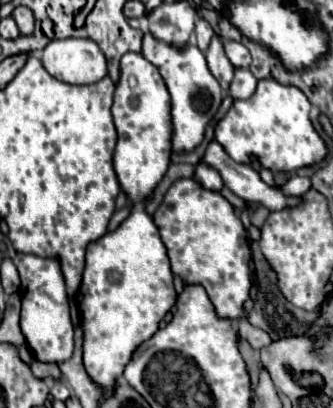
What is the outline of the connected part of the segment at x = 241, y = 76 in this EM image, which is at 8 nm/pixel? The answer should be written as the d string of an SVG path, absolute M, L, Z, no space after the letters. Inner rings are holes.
M236 69L228 91L230 91L232 99L248 99L256 91L256 83L258 81L250 69Z

